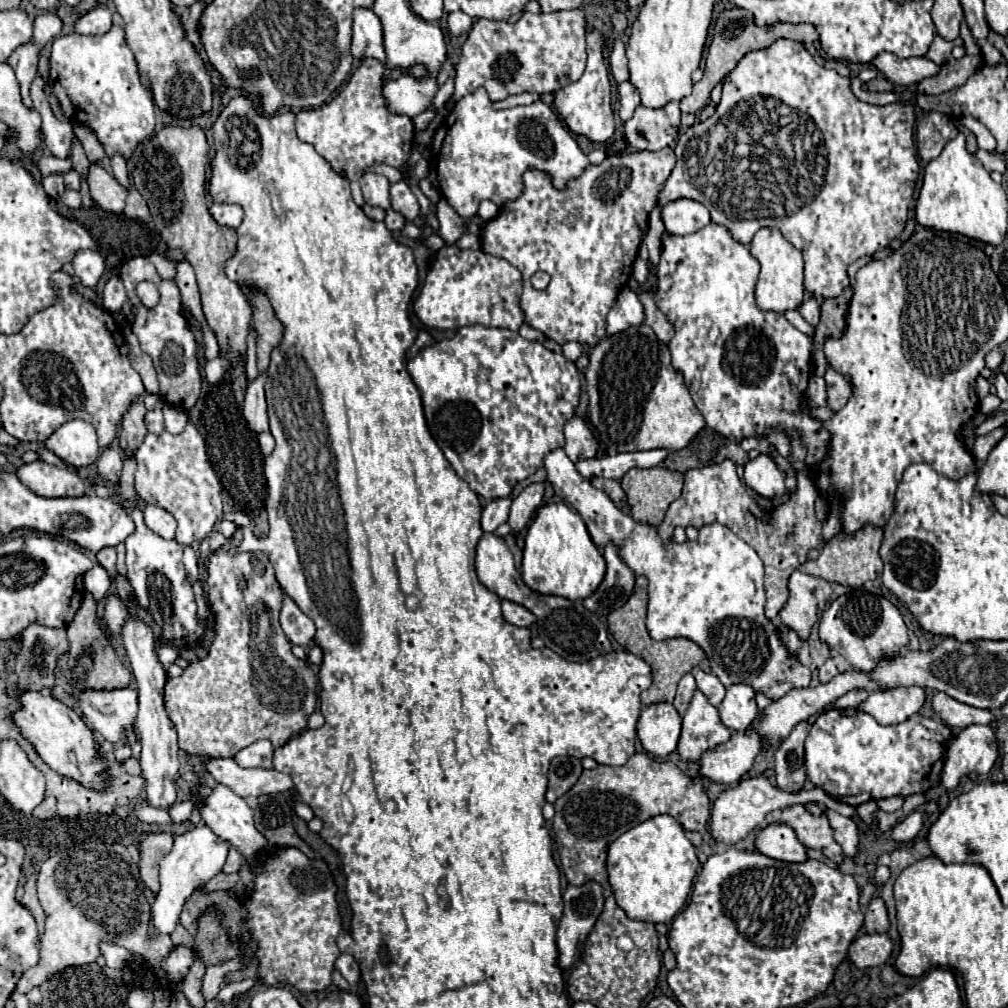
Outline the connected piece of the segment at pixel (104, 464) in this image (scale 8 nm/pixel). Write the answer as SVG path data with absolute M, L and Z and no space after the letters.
M115 447L105 449L103 455L97 461L97 467L99 467L99 475L115 485L119 481L119 477L121 477L121 467L123 467L121 451L115 449Z

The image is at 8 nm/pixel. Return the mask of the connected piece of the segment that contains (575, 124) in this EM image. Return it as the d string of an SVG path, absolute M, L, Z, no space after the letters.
M597 31L587 33L587 55L589 59L587 59L585 73L581 75L579 81L555 93L555 107L573 133L585 135L587 139L601 143L613 137L615 121L613 121L613 109L611 109L611 81L609 81L607 65L603 61L603 53L601 53L601 35Z

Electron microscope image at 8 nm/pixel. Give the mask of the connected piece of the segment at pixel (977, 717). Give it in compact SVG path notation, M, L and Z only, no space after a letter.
M941 691L933 695L931 707L933 707L935 715L939 715L941 721L951 725L953 729L965 729L965 725L975 725L975 723L989 725L995 721L995 715L991 711L959 703L957 699L953 699Z

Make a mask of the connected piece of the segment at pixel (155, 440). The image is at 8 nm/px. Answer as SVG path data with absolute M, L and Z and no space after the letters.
M193 423L185 427L183 433L149 433L143 445L135 453L137 471L135 487L139 497L155 497L157 505L167 509L177 519L177 541L181 545L197 545L215 527L217 519L223 515L221 503L221 483L209 463L205 441Z

